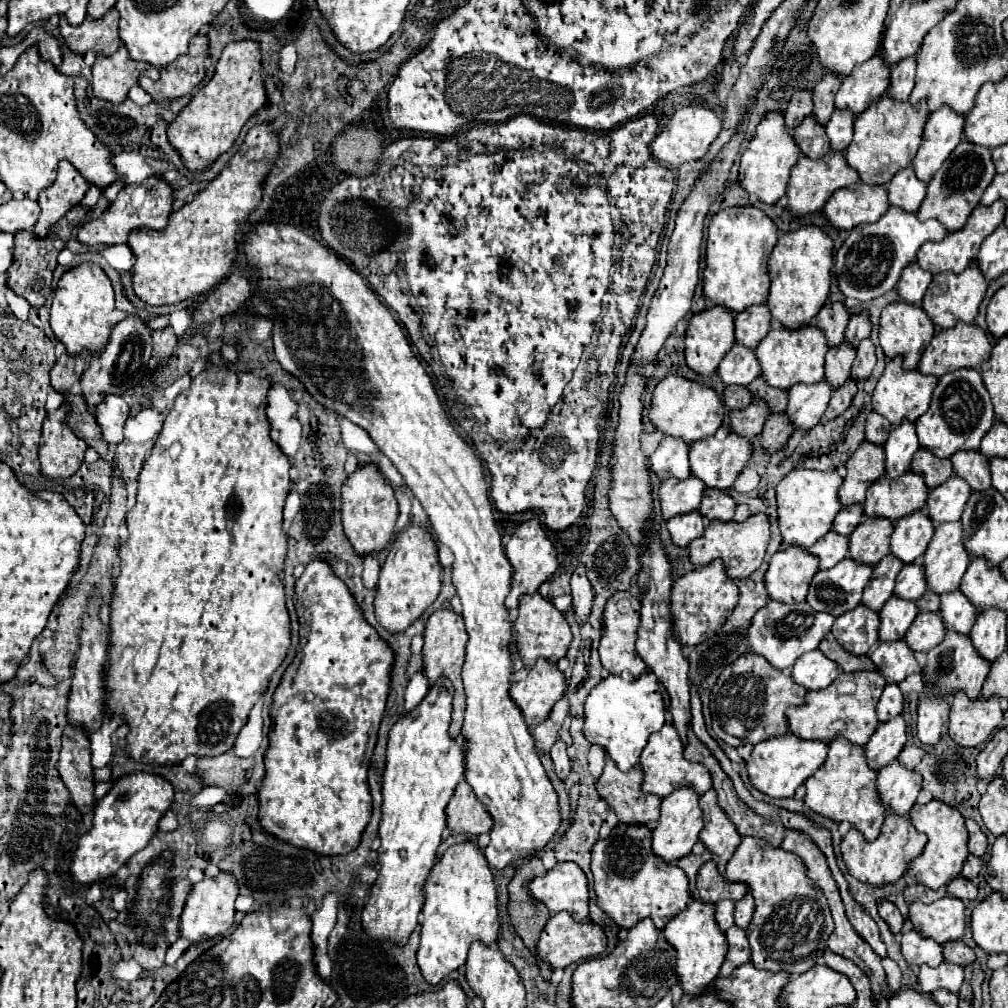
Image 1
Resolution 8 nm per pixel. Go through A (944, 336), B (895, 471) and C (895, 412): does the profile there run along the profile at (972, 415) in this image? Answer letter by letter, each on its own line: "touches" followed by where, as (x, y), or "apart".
A: touches (958, 370)
B: touches (916, 434)
C: touches (930, 401)

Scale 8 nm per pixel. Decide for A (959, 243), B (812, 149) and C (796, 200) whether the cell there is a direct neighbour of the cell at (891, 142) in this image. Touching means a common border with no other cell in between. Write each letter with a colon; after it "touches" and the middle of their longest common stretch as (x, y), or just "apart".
A: apart
B: apart
C: touches (850, 166)

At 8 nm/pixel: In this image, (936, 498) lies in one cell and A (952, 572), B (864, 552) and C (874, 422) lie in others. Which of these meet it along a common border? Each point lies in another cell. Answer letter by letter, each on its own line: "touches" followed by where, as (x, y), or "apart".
A: touches (947, 522)
B: apart
C: apart

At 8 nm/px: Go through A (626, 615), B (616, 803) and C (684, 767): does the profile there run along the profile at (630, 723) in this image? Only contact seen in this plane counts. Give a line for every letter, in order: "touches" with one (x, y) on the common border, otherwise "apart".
A: touches (627, 673)
B: touches (618, 768)
C: touches (646, 743)

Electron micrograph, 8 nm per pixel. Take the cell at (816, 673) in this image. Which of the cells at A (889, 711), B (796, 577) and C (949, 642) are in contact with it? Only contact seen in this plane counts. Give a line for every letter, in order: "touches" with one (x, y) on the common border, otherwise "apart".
A: apart
B: apart
C: apart

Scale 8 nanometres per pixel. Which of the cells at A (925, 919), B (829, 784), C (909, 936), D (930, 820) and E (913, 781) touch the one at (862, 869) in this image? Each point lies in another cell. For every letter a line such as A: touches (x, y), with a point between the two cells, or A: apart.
A: apart
B: touches (863, 835)
C: apart
D: touches (924, 844)
E: touches (896, 815)

